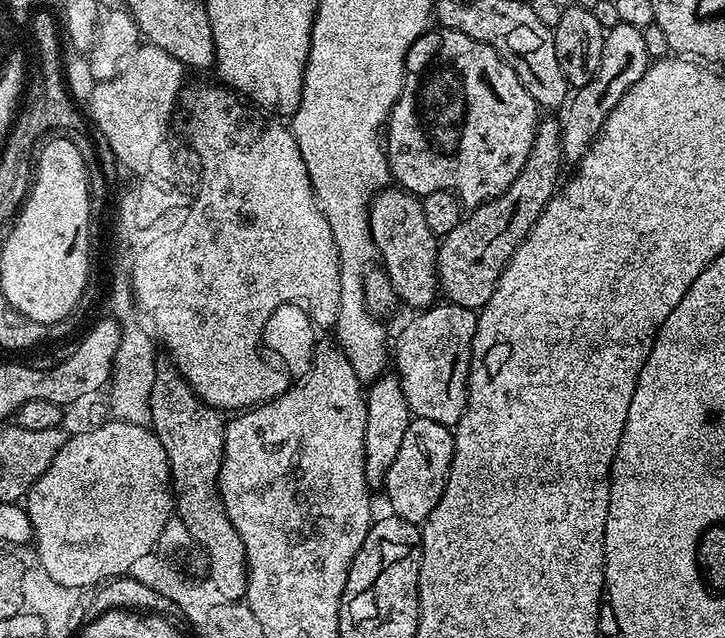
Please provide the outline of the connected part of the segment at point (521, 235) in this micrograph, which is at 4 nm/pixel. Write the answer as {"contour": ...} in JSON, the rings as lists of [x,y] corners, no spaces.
{"contour":[[[541,119],[536,125],[536,137],[526,158],[526,166],[522,166],[518,178],[514,178],[514,182],[510,182],[502,194],[486,201],[479,208],[471,209],[460,224],[439,241],[436,273],[440,276],[440,292],[448,295],[445,297],[451,303],[479,310],[486,302],[490,302],[490,294],[494,294],[494,286],[502,270],[512,261],[516,247],[528,237],[534,222],[538,222],[558,191],[560,164],[565,163],[560,141],[561,127],[559,119]]]}

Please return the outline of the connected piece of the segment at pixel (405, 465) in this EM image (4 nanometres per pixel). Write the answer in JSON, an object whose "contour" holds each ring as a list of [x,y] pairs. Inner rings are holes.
{"contour":[[[417,416],[406,426],[406,434],[402,438],[402,446],[398,455],[394,458],[394,466],[390,466],[390,474],[386,474],[386,482],[383,491],[388,492],[388,504],[393,513],[402,517],[406,522],[417,526],[423,525],[428,515],[438,506],[438,502],[444,493],[444,487],[448,481],[448,471],[452,465],[454,454],[454,432],[449,425],[430,422],[430,418]]]}

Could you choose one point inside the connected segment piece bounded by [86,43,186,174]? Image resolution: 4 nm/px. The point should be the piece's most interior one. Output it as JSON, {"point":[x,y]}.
{"point":[131,110]}

